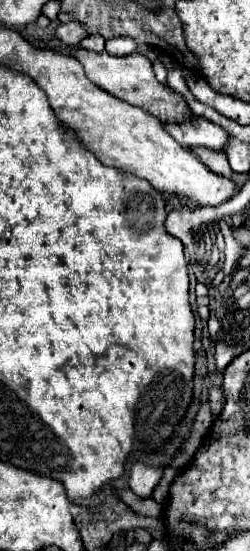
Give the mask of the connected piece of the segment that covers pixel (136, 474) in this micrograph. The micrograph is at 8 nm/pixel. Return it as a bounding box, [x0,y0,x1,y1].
[130,464,162,498]

